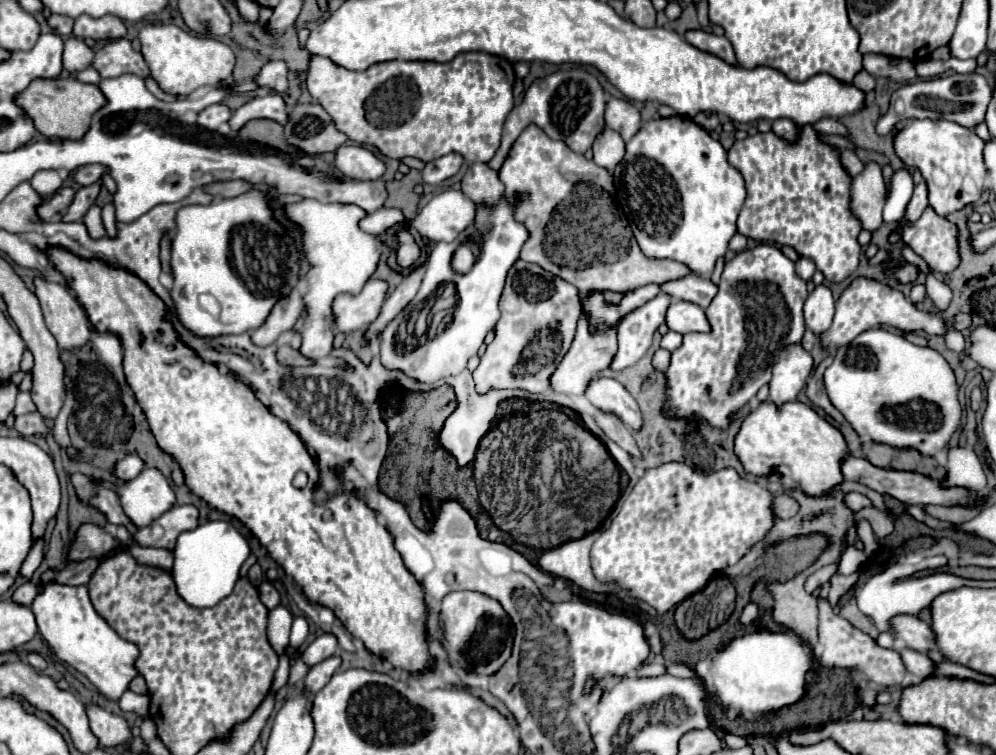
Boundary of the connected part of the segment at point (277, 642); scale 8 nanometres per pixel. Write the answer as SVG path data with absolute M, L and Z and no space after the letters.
M276 606L274 610L270 610L268 640L278 654L284 654L284 650L288 646L288 636L290 636L290 624L292 622L293 615L284 606Z

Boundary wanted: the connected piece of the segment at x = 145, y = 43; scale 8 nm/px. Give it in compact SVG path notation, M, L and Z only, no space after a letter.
M148 24L138 34L140 52L158 86L174 96L188 96L200 86L218 86L232 80L232 50L214 38L198 38L174 24Z

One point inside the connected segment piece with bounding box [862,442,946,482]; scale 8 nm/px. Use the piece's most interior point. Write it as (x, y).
(890, 458)

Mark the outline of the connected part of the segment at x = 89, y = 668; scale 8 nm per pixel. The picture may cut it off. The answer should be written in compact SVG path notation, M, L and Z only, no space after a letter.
M46 584L44 592L36 596L32 604L38 630L44 640L50 644L54 654L82 672L100 694L110 700L120 700L120 696L128 690L132 678L136 678L138 670L134 662L138 658L138 648L124 638L120 638L110 624L94 610L88 598L86 586L60 586L60 584Z

